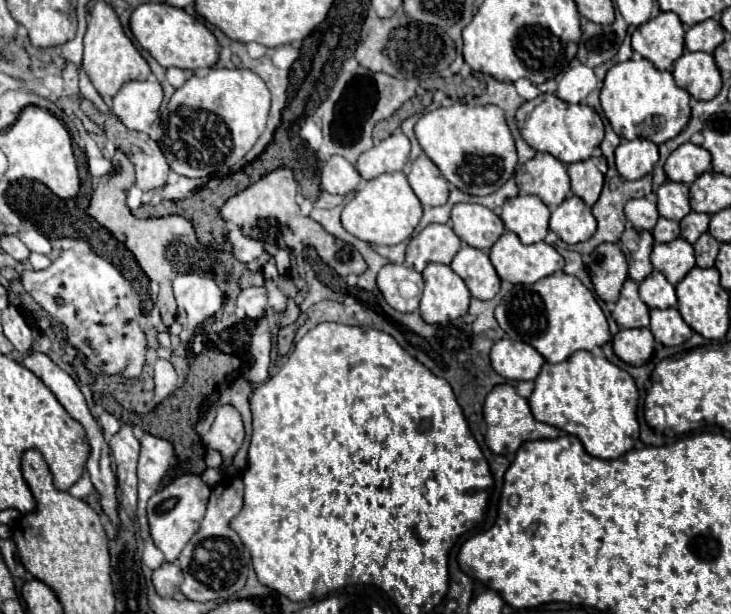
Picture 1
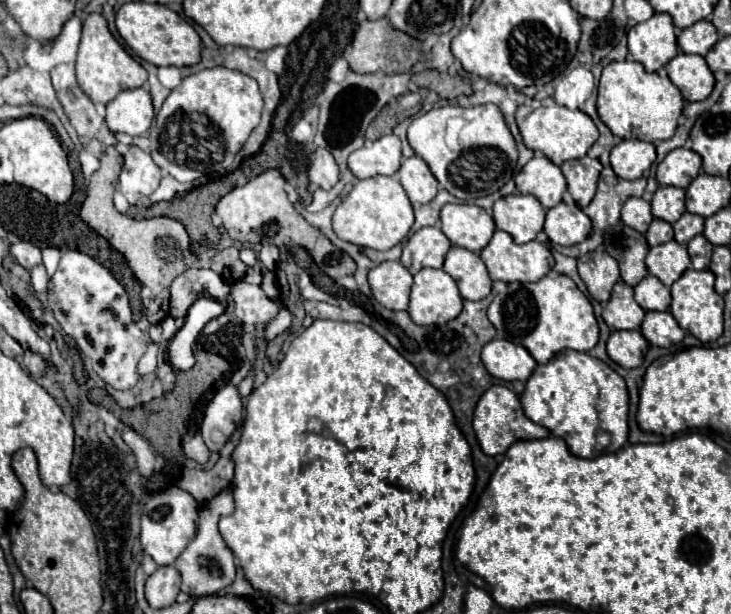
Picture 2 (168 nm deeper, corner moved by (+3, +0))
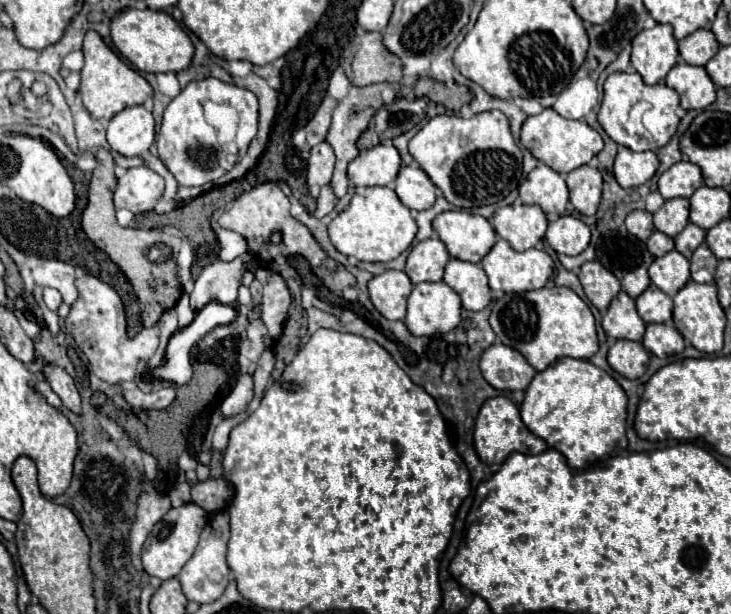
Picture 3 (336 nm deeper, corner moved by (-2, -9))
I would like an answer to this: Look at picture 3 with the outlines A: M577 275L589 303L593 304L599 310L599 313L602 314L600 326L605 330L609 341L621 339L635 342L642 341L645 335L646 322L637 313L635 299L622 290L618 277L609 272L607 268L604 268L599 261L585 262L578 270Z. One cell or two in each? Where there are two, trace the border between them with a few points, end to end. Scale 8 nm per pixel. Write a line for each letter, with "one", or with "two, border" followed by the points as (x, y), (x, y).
A: two, border (621, 289), (610, 302), (603, 314)

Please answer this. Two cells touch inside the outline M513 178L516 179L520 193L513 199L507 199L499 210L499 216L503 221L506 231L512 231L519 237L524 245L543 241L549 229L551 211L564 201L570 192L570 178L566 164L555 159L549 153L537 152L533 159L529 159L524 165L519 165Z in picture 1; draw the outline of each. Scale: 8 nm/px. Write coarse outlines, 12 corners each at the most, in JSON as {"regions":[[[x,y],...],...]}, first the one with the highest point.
{"regions":[[[537,152],[518,166],[520,192],[550,211],[571,195],[566,164]],[[523,192],[499,210],[524,245],[543,241],[551,211]]]}

